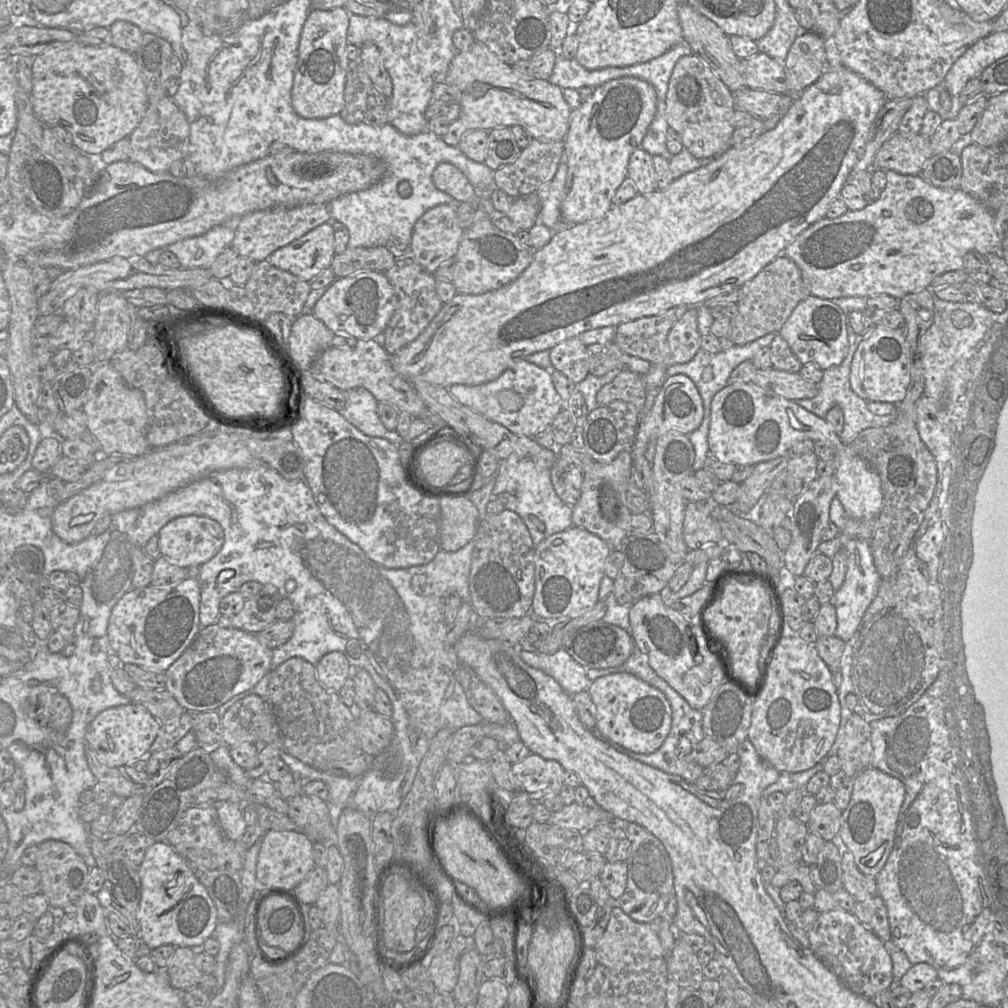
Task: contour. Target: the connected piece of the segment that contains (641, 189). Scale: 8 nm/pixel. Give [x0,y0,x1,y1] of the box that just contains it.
[627,148,657,194]

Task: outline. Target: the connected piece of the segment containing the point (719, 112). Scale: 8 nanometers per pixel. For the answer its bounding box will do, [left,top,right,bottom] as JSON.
[665,55,736,158]

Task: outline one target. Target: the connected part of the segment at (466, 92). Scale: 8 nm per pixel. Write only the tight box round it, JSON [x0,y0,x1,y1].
[442,42,572,147]

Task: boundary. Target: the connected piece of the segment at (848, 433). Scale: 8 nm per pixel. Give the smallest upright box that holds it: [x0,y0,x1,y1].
[794,326,895,445]

